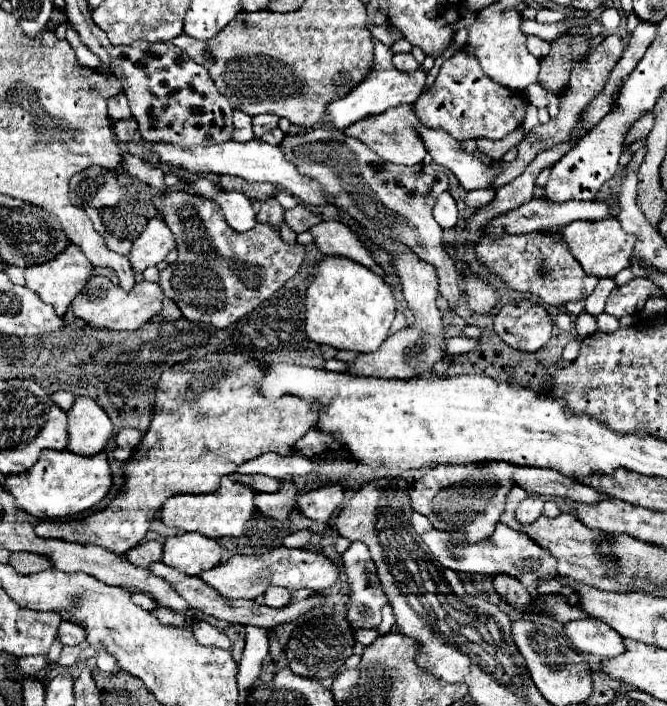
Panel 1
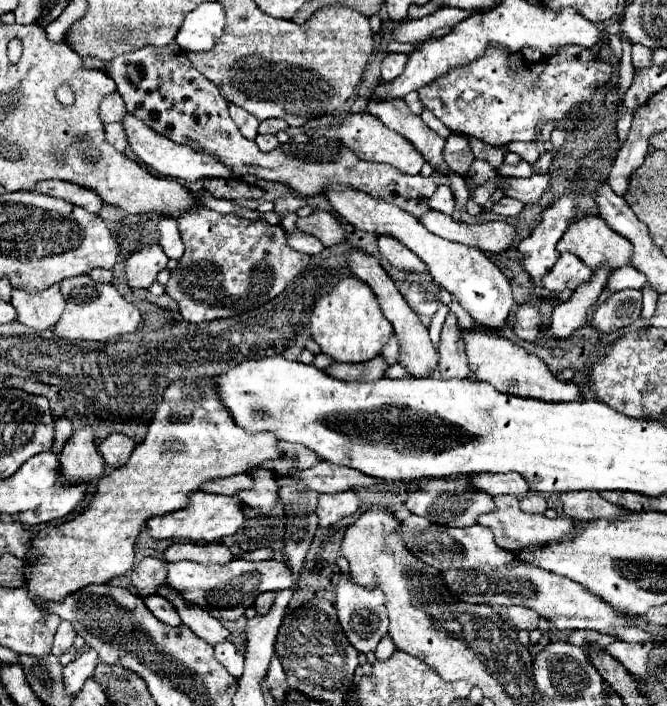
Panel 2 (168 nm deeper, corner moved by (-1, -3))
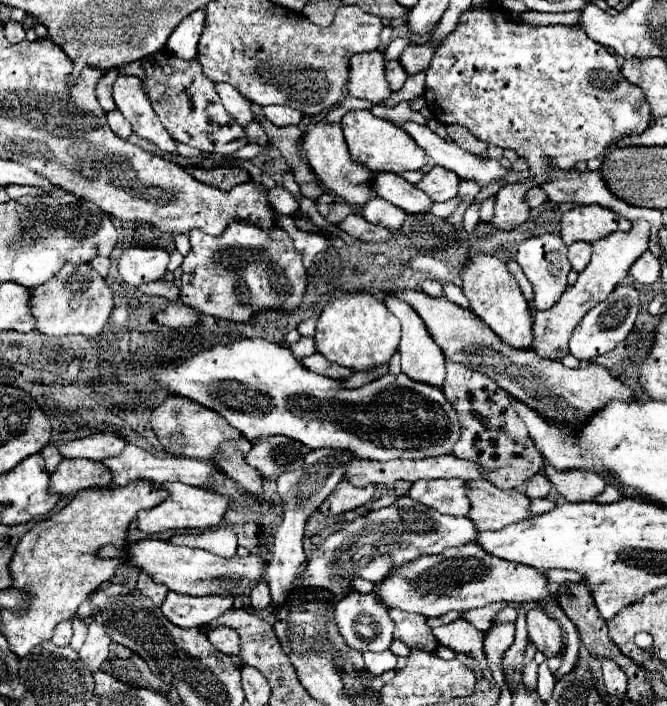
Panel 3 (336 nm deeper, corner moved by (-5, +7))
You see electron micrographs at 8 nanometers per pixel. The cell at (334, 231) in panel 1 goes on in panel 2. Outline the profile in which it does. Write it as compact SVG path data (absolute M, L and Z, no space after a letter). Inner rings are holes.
M353 248L353 250L347 252L347 266L351 268L351 272L357 278L361 278L363 282L367 282L371 286L371 290L375 292L375 296L377 296L377 300L381 304L383 314L393 324L395 334L399 338L399 358L397 358L397 362L401 366L405 366L411 376L417 376L417 378L431 376L435 372L435 368L437 368L439 356L437 356L437 352L435 352L435 348L433 348L433 344L429 340L429 332L423 326L423 322L417 318L417 314L407 306L407 302L403 300L403 296L399 294L399 290L395 288L393 280L389 278L385 268L379 264L379 260L373 254L369 254L369 252L361 250L361 248Z

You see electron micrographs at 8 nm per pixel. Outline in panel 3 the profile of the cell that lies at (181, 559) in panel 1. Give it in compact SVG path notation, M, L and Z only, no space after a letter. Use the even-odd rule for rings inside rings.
M213 528L213 530L205 530L201 534L183 532L183 534L175 534L169 542L175 546L207 550L207 552L223 556L223 558L235 556L235 550L237 550L237 534L233 528Z

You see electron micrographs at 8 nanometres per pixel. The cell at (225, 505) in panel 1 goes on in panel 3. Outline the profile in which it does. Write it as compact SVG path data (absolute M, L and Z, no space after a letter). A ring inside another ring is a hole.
M167 482L161 484L163 490L169 492L169 496L157 504L151 510L143 510L137 514L137 528L145 534L159 534L165 530L179 530L179 528L211 528L217 526L227 508L229 508L229 498L219 496L215 492L209 492L205 488L197 488L197 486L187 486L181 482Z

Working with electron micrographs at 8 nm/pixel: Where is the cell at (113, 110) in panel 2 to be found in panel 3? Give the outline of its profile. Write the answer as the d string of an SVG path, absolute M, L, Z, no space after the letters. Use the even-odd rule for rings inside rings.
M109 70L109 72L105 72L105 76L103 76L103 78L99 80L99 84L97 84L97 100L99 100L99 104L101 104L101 108L103 108L105 112L115 110L111 86L113 86L117 74L119 74L117 70Z

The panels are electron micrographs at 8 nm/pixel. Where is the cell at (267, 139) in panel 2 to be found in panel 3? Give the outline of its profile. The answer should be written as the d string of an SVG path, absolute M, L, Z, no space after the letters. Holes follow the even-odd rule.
M251 122L245 126L245 132L247 132L247 140L253 142L253 144L259 144L259 146L267 146L267 134L263 132L263 128L259 126L259 122Z

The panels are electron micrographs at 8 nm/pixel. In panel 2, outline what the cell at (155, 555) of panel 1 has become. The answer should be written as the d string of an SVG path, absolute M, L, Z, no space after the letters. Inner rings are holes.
M145 556L141 562L137 562L131 574L131 582L139 590L139 596L155 594L155 590L165 582L165 578L167 578L165 560L151 556Z

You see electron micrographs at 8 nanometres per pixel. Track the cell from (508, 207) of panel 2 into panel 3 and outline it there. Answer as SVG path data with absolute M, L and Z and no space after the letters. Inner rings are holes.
M531 188L529 190L529 196L527 196L527 204L531 206L531 208L537 208L537 206L541 206L543 202L547 202L549 198L547 198L547 194L541 190L541 188Z

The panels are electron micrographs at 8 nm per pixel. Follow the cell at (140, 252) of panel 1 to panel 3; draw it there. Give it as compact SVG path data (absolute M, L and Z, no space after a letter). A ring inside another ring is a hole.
M129 248L121 254L117 270L131 286L141 286L163 278L169 264L169 252L161 248Z

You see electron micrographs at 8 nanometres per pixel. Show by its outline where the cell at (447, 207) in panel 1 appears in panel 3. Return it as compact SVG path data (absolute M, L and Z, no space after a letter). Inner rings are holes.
M433 166L415 186L423 190L433 202L445 202L457 196L459 176L455 176L455 172L447 172L447 168Z

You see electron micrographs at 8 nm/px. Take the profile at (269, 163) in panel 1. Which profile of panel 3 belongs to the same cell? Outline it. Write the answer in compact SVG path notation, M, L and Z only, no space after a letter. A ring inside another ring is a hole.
M119 74L117 80L115 80L115 84L113 84L113 98L115 98L117 108L131 122L133 132L137 136L153 142L155 146L159 146L165 152L177 154L175 140L163 128L163 124L159 122L157 114L151 108L151 100L145 94L145 90L143 90L141 84L143 82L137 76Z

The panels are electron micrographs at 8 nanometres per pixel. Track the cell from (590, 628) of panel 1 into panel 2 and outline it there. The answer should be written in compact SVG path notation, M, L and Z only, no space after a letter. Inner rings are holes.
M611 642L605 652L621 662L631 674L647 676L647 658L651 652L651 644L627 644L627 642Z

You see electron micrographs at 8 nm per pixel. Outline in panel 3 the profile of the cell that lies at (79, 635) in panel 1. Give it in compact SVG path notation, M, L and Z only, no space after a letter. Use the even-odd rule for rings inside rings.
M65 620L65 622L57 624L57 628L55 628L55 636L53 636L53 642L55 642L57 646L69 646L71 636L73 636L71 620Z

